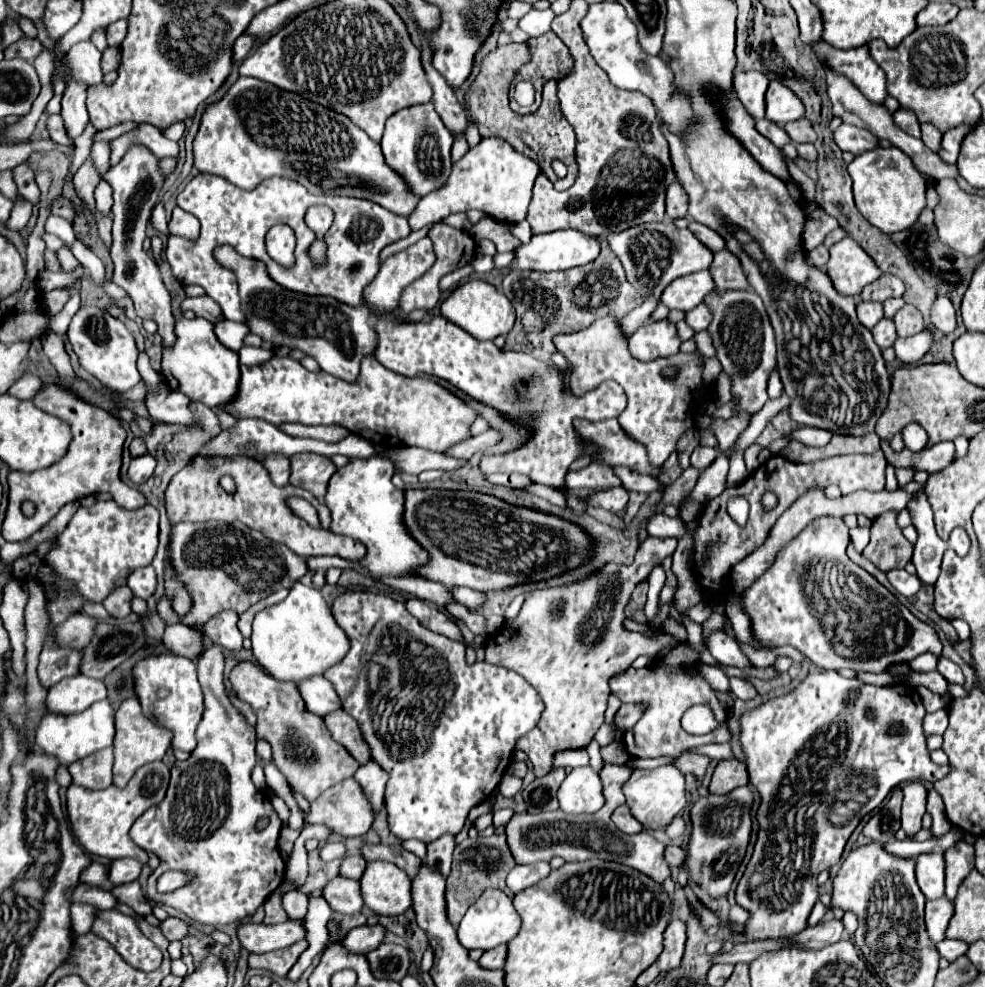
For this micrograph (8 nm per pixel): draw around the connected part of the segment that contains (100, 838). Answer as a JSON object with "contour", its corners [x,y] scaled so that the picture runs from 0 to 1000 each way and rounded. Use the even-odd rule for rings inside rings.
{"contour":[[[153,772],[143,776],[127,798],[111,796],[107,800],[88,800],[84,796],[72,794],[68,800],[68,825],[74,835],[76,849],[90,865],[107,867],[113,871],[133,867],[143,875],[149,875],[151,871],[149,863],[133,851],[131,839],[135,837],[141,825],[145,825],[149,819],[168,809],[170,796],[172,796],[172,778],[165,772]]]}

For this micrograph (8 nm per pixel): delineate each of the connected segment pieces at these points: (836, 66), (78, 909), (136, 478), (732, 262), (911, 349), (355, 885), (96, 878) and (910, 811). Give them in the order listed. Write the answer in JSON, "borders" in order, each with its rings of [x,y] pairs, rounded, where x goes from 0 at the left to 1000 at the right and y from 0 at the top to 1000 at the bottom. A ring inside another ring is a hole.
{"borders":[[[[840,43],[827,47],[827,55],[838,61],[848,73],[858,75],[868,83],[868,87],[886,103],[896,103],[901,97],[898,73],[888,65],[880,47],[864,51],[848,51]]],[[[74,916],[72,918],[72,928],[74,928],[74,942],[76,946],[86,946],[92,942],[92,936],[96,934],[96,928],[98,928],[98,920],[94,916]]],[[[145,460],[145,462],[133,466],[131,484],[137,490],[143,490],[143,488],[149,488],[151,486],[151,482],[155,480],[155,476],[157,476],[157,464],[153,460]]],[[[732,253],[726,257],[722,267],[722,280],[726,284],[728,294],[758,294],[760,286],[754,276],[750,261],[742,253]]],[[[937,334],[933,338],[929,338],[929,340],[923,340],[923,342],[911,342],[907,353],[909,353],[911,365],[917,371],[929,369],[943,357],[943,353],[945,353],[945,338],[941,338],[941,334]]],[[[348,888],[338,890],[330,900],[328,900],[328,910],[336,918],[338,924],[358,928],[364,926],[369,920],[369,908],[366,908],[366,898],[362,892],[352,892]]],[[[94,873],[84,886],[82,886],[82,892],[90,898],[103,898],[105,902],[113,902],[115,896],[111,894],[111,883],[105,875],[101,873]]],[[[921,792],[917,796],[917,805],[915,836],[917,839],[921,839],[923,845],[927,845],[927,843],[931,843],[931,839],[935,839],[935,827],[939,825],[941,800],[935,792]]]]}

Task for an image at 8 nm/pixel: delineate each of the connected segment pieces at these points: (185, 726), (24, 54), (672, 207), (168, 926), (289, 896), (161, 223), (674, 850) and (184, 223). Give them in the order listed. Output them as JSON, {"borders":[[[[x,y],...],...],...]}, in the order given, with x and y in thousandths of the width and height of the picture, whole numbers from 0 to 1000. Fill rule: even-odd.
{"borders":[[[[178,663],[151,665],[143,669],[137,675],[137,701],[141,705],[145,723],[152,728],[159,729],[159,734],[176,740],[178,746],[176,746],[174,756],[196,762],[200,756],[198,740],[208,719],[204,693],[200,689],[198,669],[192,669],[188,665],[178,665]]],[[[21,39],[19,43],[11,45],[9,49],[5,49],[5,59],[23,59],[34,63],[40,57],[40,41],[38,39]]],[[[683,184],[677,190],[677,219],[681,223],[693,221],[693,219],[697,219],[697,211],[699,211],[697,195],[693,193],[693,188],[689,184]]],[[[170,930],[168,934],[163,934],[163,942],[170,952],[186,952],[192,944],[192,936],[184,930]]],[[[302,902],[287,906],[287,922],[295,932],[306,930],[306,926],[312,926],[312,908]]],[[[163,205],[155,211],[153,227],[155,227],[155,231],[157,231],[157,233],[161,233],[161,235],[168,235],[168,237],[170,237],[170,221],[168,221],[168,211],[165,211],[165,207],[163,207]]],[[[681,855],[681,857],[677,857],[677,861],[675,861],[675,869],[677,869],[677,873],[679,873],[681,877],[693,877],[693,873],[695,873],[695,861],[693,861],[691,857]]],[[[178,209],[176,219],[172,223],[172,235],[186,239],[186,241],[192,241],[192,243],[198,243],[202,239],[202,223],[196,217]]]]}

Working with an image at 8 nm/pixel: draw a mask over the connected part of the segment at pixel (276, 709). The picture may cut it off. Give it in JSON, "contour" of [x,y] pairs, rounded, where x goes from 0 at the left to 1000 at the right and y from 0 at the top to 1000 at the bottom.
{"contour":[[[245,671],[235,681],[235,695],[241,705],[253,711],[261,723],[261,748],[267,748],[277,758],[277,774],[285,780],[299,802],[308,804],[314,813],[324,809],[332,798],[356,788],[364,778],[364,772],[340,752],[322,723],[310,717],[304,697],[295,691],[279,691],[263,673]]]}

